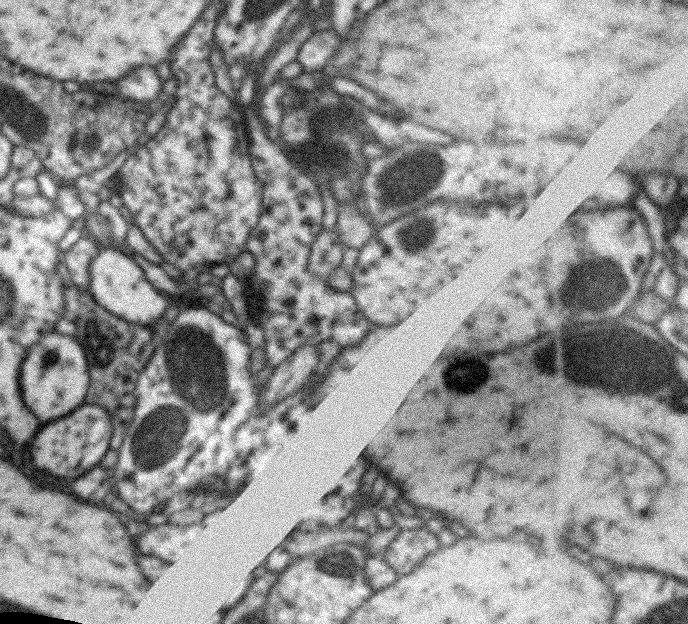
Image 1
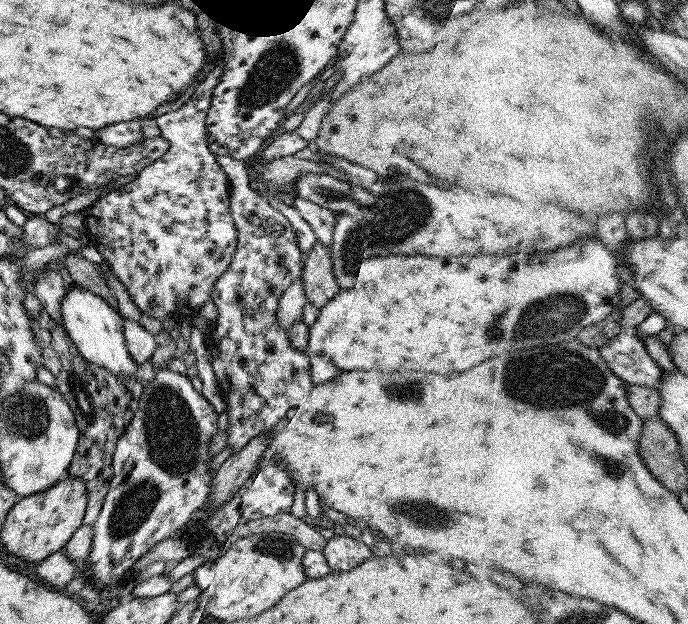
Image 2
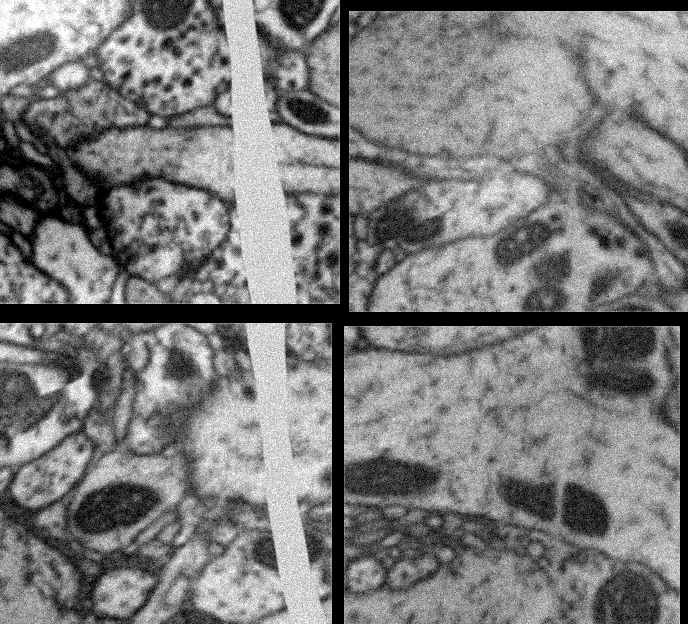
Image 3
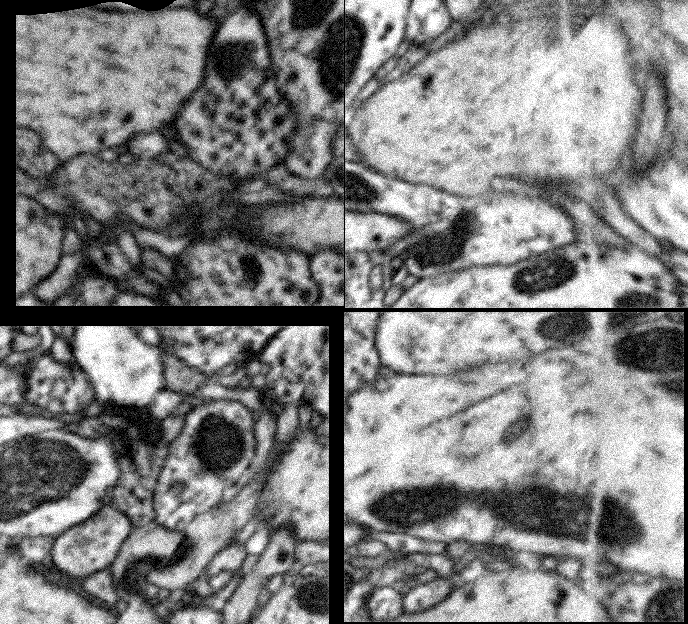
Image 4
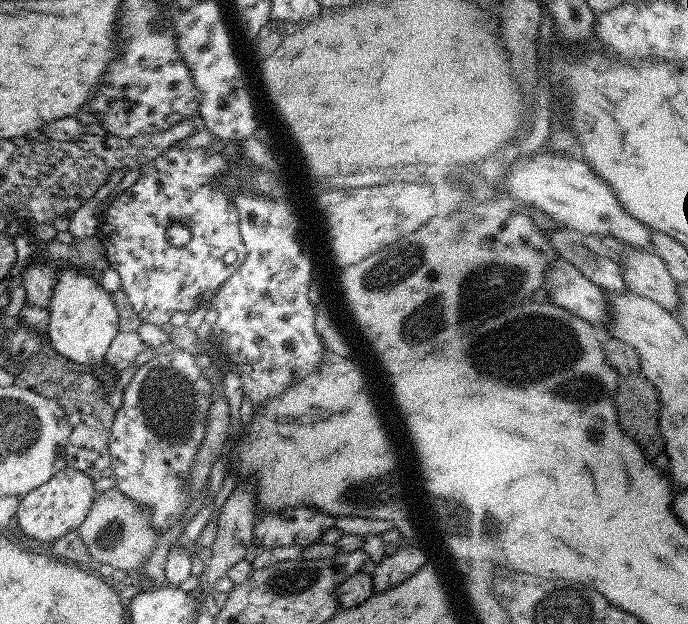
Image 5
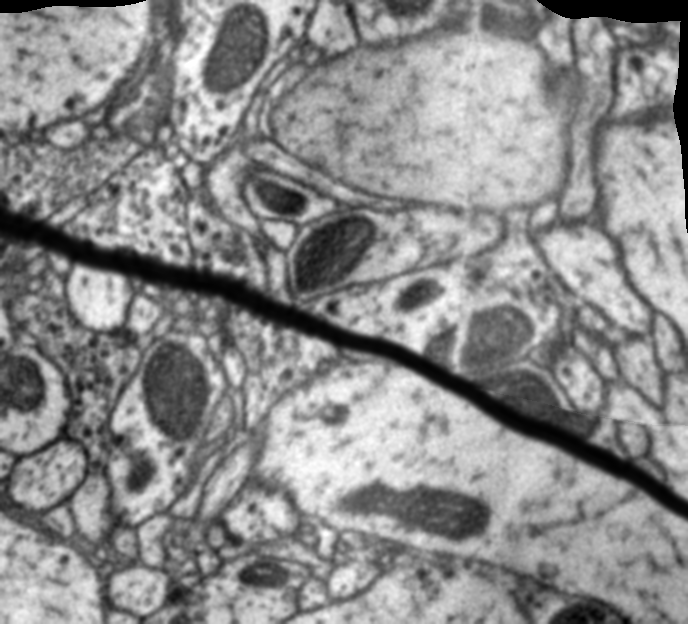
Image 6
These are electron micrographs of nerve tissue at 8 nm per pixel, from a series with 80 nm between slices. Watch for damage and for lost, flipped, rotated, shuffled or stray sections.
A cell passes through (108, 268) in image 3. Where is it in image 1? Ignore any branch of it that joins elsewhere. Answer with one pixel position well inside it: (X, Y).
(118, 284)

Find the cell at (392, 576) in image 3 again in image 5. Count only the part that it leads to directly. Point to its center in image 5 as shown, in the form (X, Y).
(394, 570)

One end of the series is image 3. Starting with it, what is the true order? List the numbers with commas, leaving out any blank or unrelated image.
3, 4, 5, 6, 2, 1

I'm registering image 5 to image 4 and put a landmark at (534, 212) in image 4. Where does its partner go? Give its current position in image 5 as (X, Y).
(379, 203)

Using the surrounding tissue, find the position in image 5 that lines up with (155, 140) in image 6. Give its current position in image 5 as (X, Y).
(181, 126)

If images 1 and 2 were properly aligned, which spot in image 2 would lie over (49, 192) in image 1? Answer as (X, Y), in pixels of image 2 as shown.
(19, 226)

